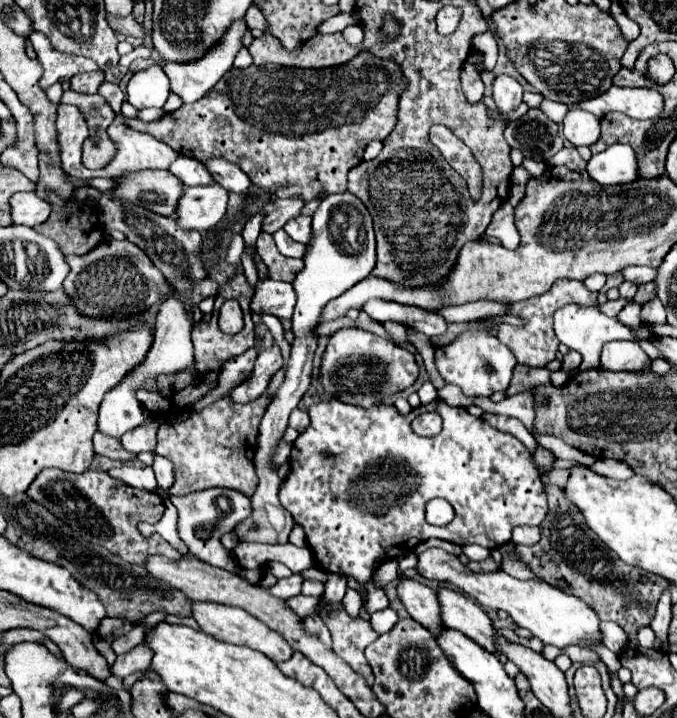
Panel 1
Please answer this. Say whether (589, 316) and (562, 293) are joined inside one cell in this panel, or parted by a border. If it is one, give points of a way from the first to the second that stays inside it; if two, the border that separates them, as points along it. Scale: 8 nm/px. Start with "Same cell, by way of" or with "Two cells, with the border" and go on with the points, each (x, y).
Two cells, with the border (559, 344), (559, 341), (555, 336), (555, 331), (553, 330), (553, 314), (560, 307), (565, 307), (569, 304), (580, 304), (583, 306), (598, 307)

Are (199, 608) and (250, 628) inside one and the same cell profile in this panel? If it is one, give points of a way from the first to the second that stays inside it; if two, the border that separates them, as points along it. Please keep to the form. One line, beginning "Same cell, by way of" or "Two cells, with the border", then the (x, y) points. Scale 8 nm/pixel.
Same cell, by way of (249, 627)

